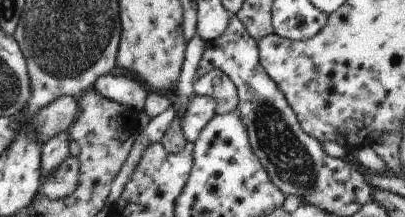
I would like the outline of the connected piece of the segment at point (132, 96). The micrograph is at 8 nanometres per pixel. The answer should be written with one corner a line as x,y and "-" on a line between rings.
111,72
99,76
95,80
93,88
101,96
119,102
123,106
129,106
129,108
135,109
137,112
144,110
145,98
151,92
135,77
128,78
125,75
115,75

